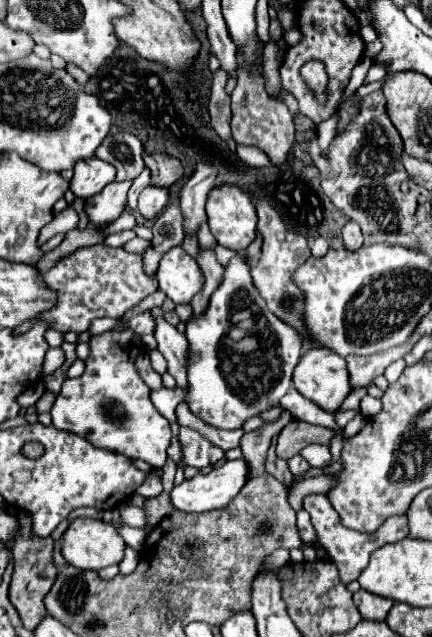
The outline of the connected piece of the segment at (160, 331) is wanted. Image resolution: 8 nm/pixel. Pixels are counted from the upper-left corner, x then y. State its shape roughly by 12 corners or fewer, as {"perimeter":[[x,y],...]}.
{"perimeter":[[151,309],[159,351],[179,387],[189,387],[189,341]]}

